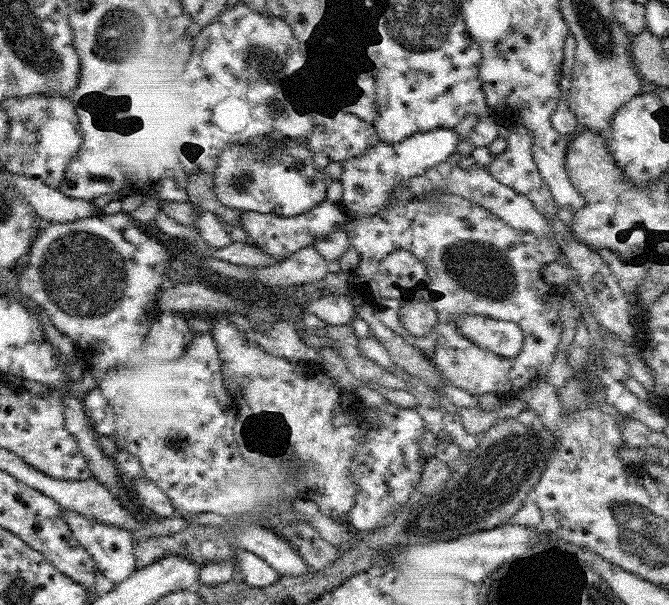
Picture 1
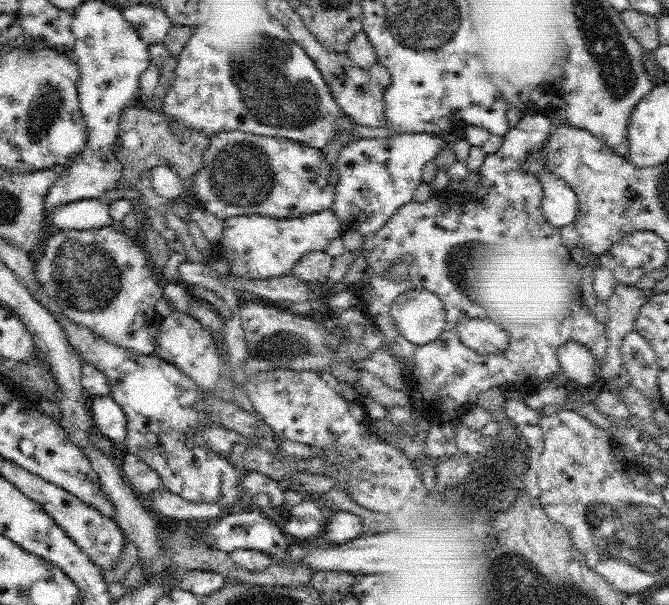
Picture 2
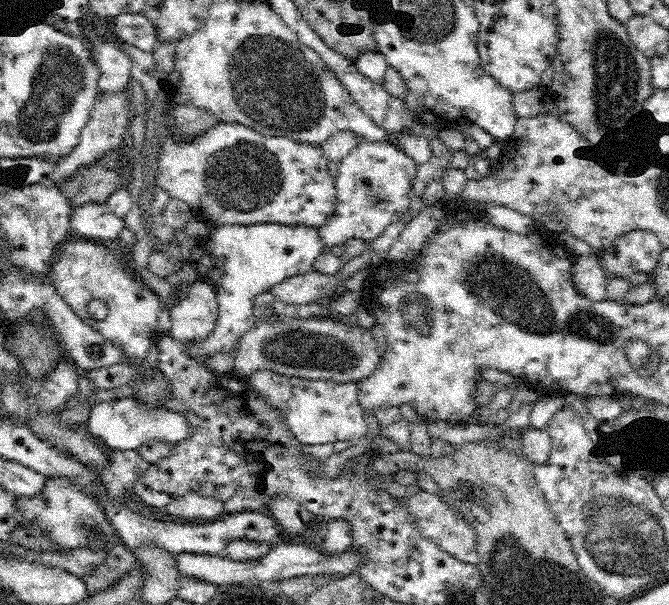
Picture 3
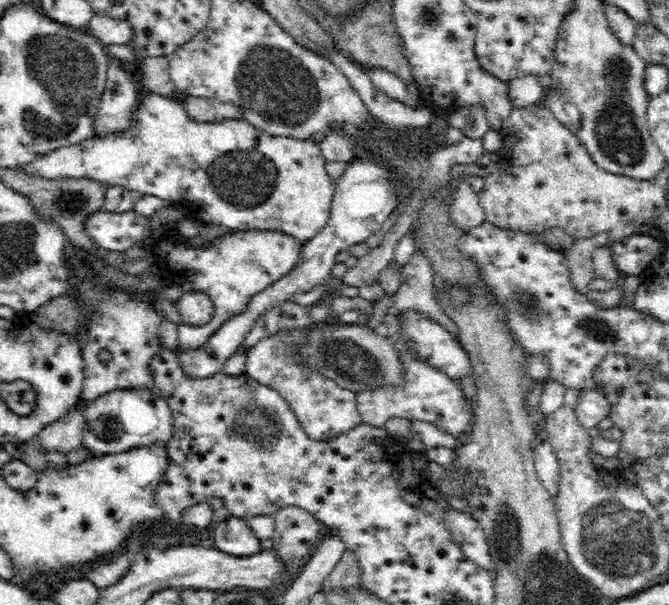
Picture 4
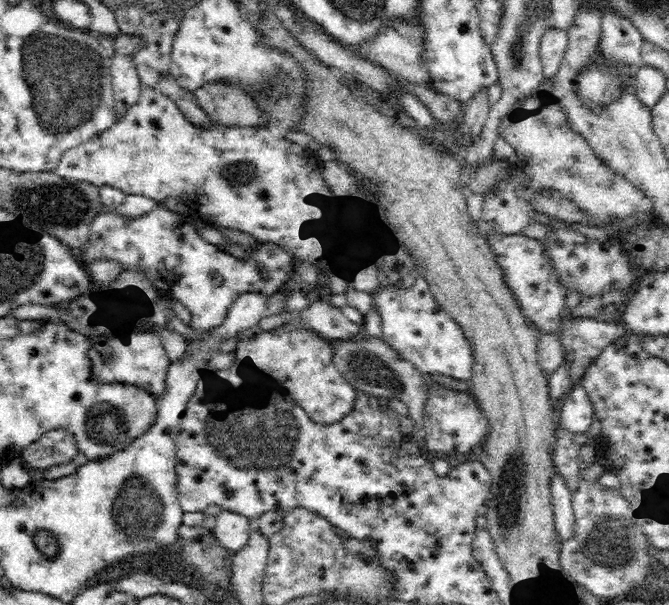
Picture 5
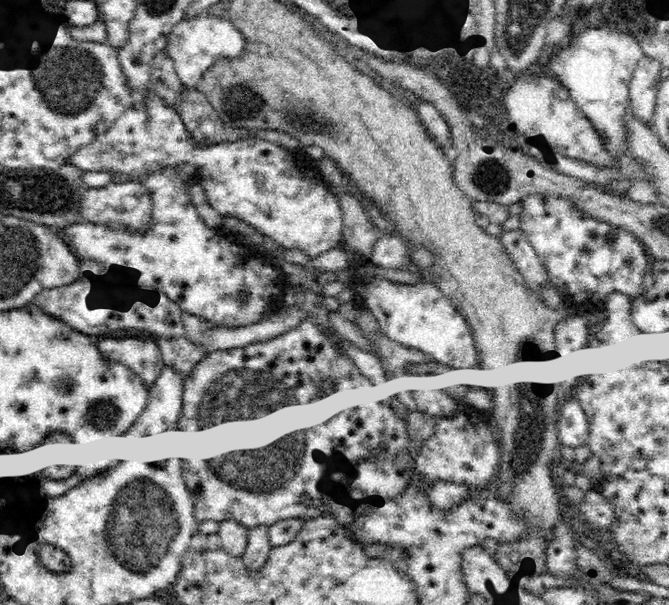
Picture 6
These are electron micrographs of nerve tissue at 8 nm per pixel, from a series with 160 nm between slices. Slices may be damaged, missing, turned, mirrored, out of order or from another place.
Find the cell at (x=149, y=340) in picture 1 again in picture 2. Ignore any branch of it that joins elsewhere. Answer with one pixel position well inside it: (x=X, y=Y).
(x=183, y=340)

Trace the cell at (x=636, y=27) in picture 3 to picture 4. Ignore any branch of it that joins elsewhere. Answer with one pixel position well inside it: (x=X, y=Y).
(x=654, y=47)

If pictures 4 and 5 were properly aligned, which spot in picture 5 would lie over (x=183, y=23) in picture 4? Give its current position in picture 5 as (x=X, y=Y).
(x=183, y=23)

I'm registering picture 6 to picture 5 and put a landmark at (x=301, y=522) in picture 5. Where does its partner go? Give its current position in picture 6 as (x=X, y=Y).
(x=303, y=537)

